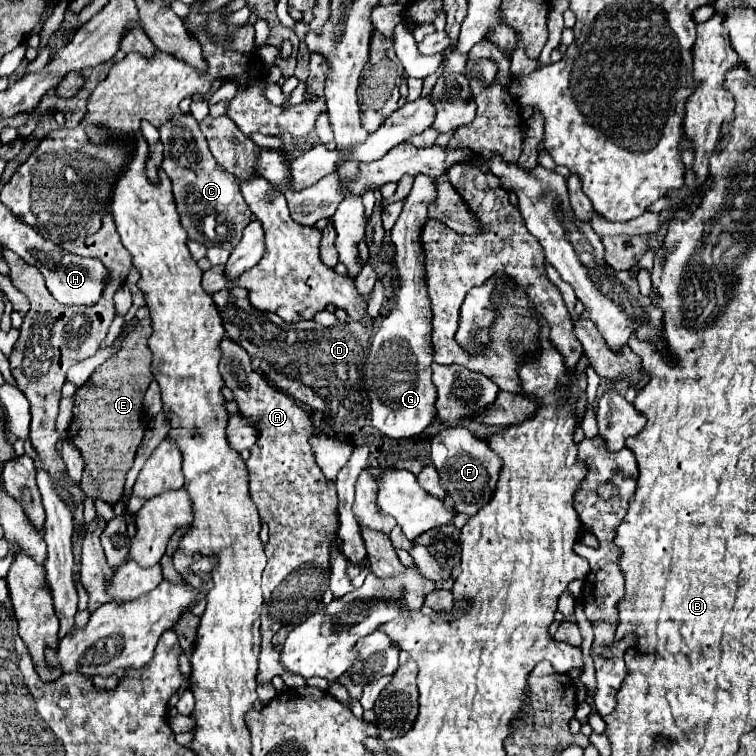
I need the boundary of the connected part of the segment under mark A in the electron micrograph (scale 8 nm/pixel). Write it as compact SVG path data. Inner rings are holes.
M222 337L218 345L222 351L220 373L224 385L232 389L238 413L258 429L258 439L250 447L250 457L246 461L248 485L250 499L256 503L260 519L270 527L270 539L264 545L268 565L262 577L262 645L256 681L264 685L280 675L288 687L304 687L306 681L302 681L302 677L294 677L292 673L286 673L286 669L276 667L278 653L272 647L272 637L280 627L298 625L298 621L304 621L320 609L320 599L328 589L330 551L332 547L342 547L342 539L338 537L340 519L336 483L328 481L316 463L310 445L314 427L308 413L286 397L286 393L270 387L252 369L250 355L236 341Z

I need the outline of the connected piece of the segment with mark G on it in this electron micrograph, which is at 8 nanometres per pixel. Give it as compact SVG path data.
M418 173L408 197L404 199L404 209L390 231L396 247L394 259L398 269L396 307L384 317L378 333L374 335L370 357L364 367L364 383L372 407L372 425L380 433L394 439L418 437L436 415L436 389L430 379L430 299L426 289L424 253L420 245L420 233L428 219L428 207L436 201L436 195L436 179L426 173Z

